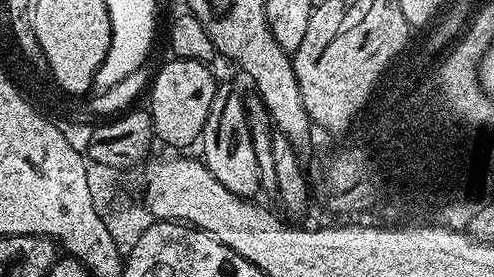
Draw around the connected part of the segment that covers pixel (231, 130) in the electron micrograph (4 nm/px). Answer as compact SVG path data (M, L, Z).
M221 85L215 91L208 120L205 121L205 127L202 129L201 146L204 154L202 161L224 188L228 188L234 195L249 198L255 197L261 191L246 102L234 89Z

